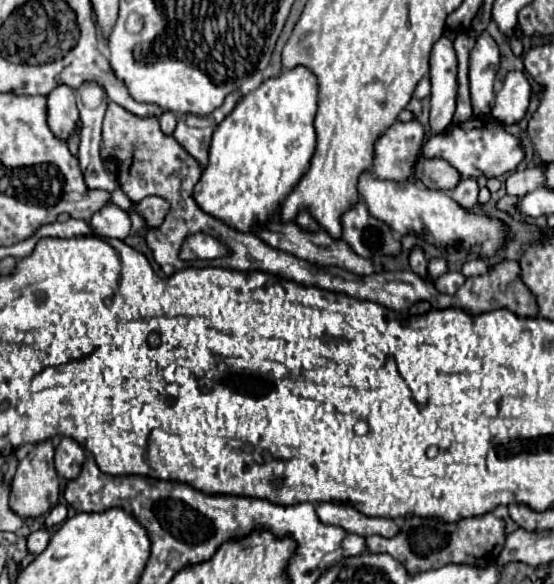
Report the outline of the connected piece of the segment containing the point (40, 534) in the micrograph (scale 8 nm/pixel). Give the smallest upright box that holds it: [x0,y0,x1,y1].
[27,529,51,555]

